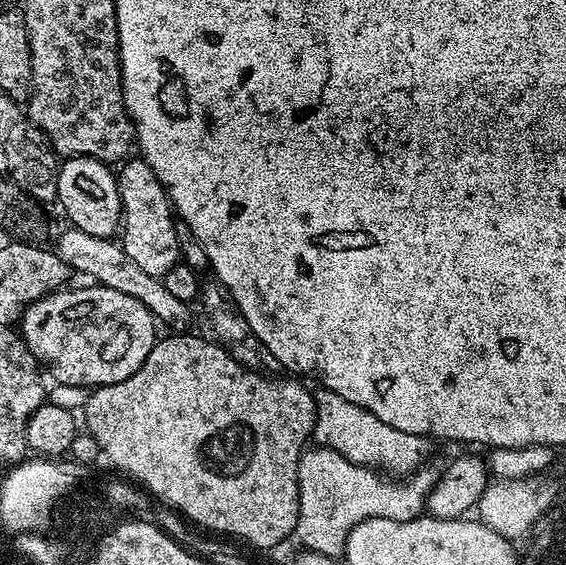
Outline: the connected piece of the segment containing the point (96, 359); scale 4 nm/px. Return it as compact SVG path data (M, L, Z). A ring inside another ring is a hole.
M88 286L58 289L29 304L19 320L19 331L32 355L44 367L48 376L50 373L55 383L93 389L126 380L131 377L131 373L137 372L144 365L147 354L157 340L157 320L150 313L149 307L135 297L128 297L110 287Z

